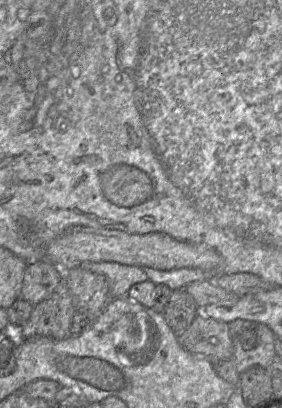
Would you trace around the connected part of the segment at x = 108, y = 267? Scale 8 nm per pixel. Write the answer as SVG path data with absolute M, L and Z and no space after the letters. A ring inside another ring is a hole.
M101 261L82 263L79 267L103 275L107 279L112 299L127 296L128 291L134 284L148 280L144 268L139 266Z

